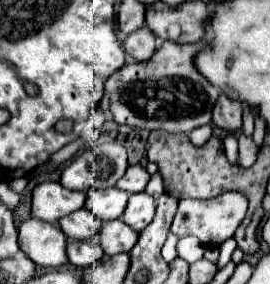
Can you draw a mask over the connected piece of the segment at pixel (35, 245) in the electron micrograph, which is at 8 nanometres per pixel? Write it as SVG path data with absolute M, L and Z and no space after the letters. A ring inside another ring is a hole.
M27 219L19 227L19 247L41 267L59 267L67 263L67 235L41 219Z

